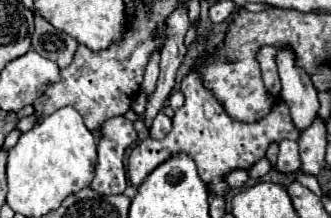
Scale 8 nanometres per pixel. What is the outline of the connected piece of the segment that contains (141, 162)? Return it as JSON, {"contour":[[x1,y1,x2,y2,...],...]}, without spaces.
{"contour":[[196,71,188,73,182,79,180,91,184,93,186,101,180,109,176,109,176,115,172,119,172,131,160,141,152,139,152,137,146,137,138,145,134,145,134,149,128,157,128,179,134,187,138,187,166,159,170,159,178,153,186,153,196,161,198,173,200,173,202,181,206,183,208,193,228,195,230,187,226,185,226,175,230,171,250,169,256,161,264,159,266,149,268,149,270,143,280,143,284,139,294,139,296,141,300,137,298,129,292,125,288,105,282,103,282,101,276,101,272,111,266,117,262,117,260,121,240,123,240,121,230,119,224,113,224,107,214,97,214,93,204,87,202,77]]}

